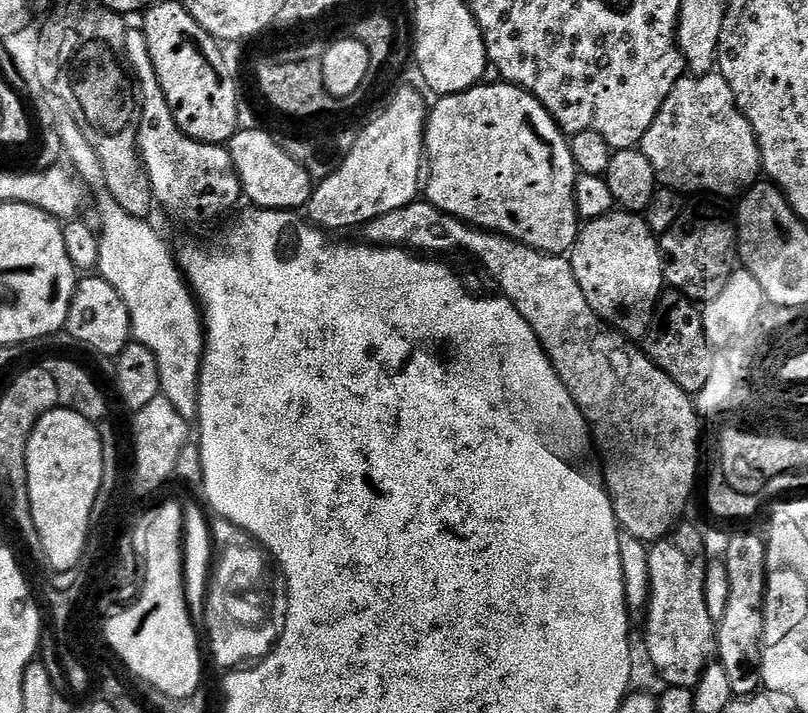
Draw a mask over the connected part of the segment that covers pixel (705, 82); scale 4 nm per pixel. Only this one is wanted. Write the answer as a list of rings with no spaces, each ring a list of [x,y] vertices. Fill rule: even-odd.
[[[716,70],[705,76],[681,76],[666,102],[662,102],[650,130],[646,130],[638,148],[650,166],[656,168],[657,177],[673,190],[689,188],[692,192],[717,192],[720,196],[732,196],[735,192],[740,194],[753,187],[762,172],[760,143],[756,140],[750,122],[736,104],[726,78]]]

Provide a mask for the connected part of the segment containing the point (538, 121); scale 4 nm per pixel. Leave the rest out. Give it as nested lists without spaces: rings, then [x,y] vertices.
[[[507,82],[488,83],[481,83],[479,86],[468,88],[464,92],[456,92],[453,96],[441,96],[435,101],[436,105],[434,103],[431,105],[428,122],[424,129],[427,203],[433,204],[446,214],[456,216],[465,224],[471,224],[490,232],[499,232],[502,236],[509,236],[512,240],[517,240],[519,244],[537,248],[539,252],[567,253],[576,243],[576,238],[582,227],[582,221],[576,210],[576,178],[578,173],[572,157],[569,137],[562,131],[555,118],[542,106],[542,102],[536,99],[531,92],[525,92],[523,88],[518,88],[515,84]]]

